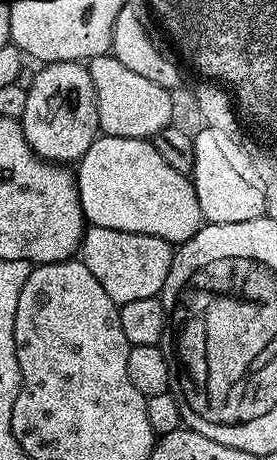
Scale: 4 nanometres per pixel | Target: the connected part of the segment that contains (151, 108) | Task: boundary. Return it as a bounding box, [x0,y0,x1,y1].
[87,54,174,140]

